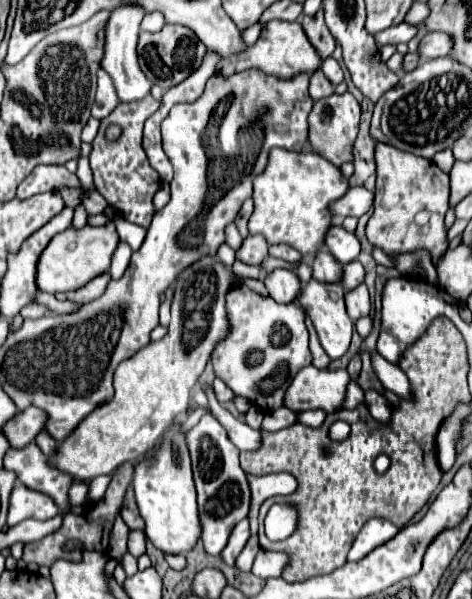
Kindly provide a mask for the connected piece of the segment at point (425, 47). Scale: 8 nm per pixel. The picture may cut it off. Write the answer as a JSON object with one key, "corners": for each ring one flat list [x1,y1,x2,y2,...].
{"corners":[[430,32,422,38,418,52,420,52,420,60,432,60,432,58,440,58,440,56,448,56,450,48,454,46,454,38,446,32]]}

